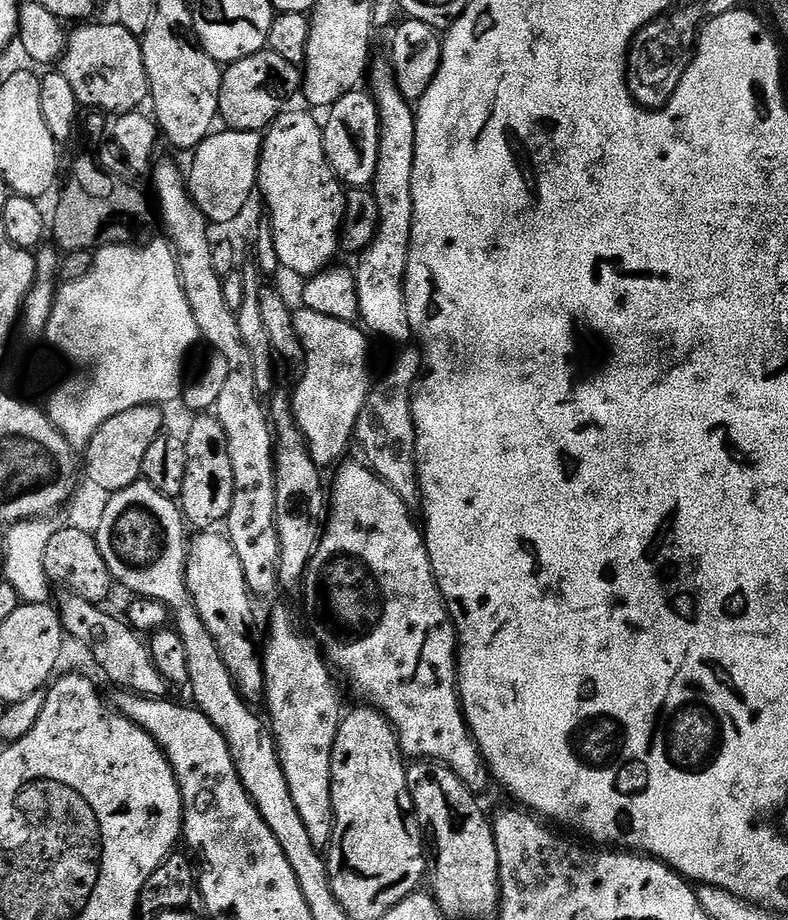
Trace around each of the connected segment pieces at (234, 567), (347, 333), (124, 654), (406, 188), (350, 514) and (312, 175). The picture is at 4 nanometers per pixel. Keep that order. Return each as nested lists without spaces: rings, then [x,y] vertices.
[[[204,530],[191,537],[186,562],[188,593],[194,606],[210,630],[210,638],[222,654],[222,662],[230,670],[236,689],[245,701],[259,701],[264,694],[264,665],[258,655],[258,640],[252,637],[256,616],[252,613],[254,597],[246,586],[246,574],[242,574],[242,562],[234,554],[234,546],[227,535],[216,530]]]
[[[307,310],[301,313],[296,316],[296,329],[300,339],[304,341],[304,363],[298,376],[300,385],[292,392],[292,413],[297,426],[300,427],[300,433],[304,435],[304,441],[308,444],[308,452],[312,460],[315,464],[319,464],[321,469],[328,470],[328,467],[331,469],[339,465],[349,455],[348,447],[353,447],[354,444],[358,414],[362,414],[362,406],[366,402],[370,387],[369,337],[365,329],[355,323],[347,324],[338,318],[326,318],[326,314],[314,314]]]
[[[61,589],[56,596],[56,609],[60,616],[60,624],[65,635],[72,641],[76,640],[104,672],[115,687],[123,691],[136,692],[152,699],[165,699],[170,685],[157,672],[149,654],[147,643],[127,621],[104,612],[104,608],[92,604],[73,592]]]
[[[387,59],[371,65],[370,80],[372,88],[370,95],[376,101],[378,118],[380,119],[380,141],[378,142],[378,170],[374,170],[370,190],[378,202],[378,230],[374,234],[374,242],[366,246],[366,250],[359,253],[357,264],[354,264],[356,285],[358,286],[358,306],[360,320],[363,327],[373,337],[381,336],[384,340],[404,346],[413,339],[408,307],[406,306],[406,290],[404,279],[408,269],[408,255],[412,245],[412,223],[414,222],[414,194],[412,193],[412,179],[414,178],[414,154],[416,153],[416,114],[413,101],[407,100],[396,85],[393,76],[393,66]]]
[[[349,459],[335,469],[336,481],[330,484],[330,507],[326,512],[326,523],[322,528],[320,543],[316,545],[316,553],[310,558],[308,569],[304,572],[304,616],[308,619],[307,631],[311,639],[315,640],[322,649],[324,659],[337,673],[345,672],[352,679],[352,688],[361,696],[361,701],[377,708],[396,730],[396,737],[400,743],[400,751],[409,761],[431,762],[446,766],[468,787],[477,794],[483,794],[490,785],[490,773],[480,749],[476,747],[476,739],[468,731],[468,721],[464,718],[464,711],[460,709],[460,689],[456,682],[456,661],[458,659],[458,645],[456,642],[456,627],[448,616],[448,606],[440,587],[436,584],[434,570],[430,566],[428,547],[424,545],[424,534],[419,523],[412,521],[408,513],[409,505],[395,490],[386,486],[373,474],[371,468],[359,459]]]
[[[285,110],[263,133],[264,145],[260,151],[258,170],[258,192],[264,195],[268,207],[267,219],[272,226],[274,250],[278,250],[280,267],[286,273],[311,278],[323,272],[333,263],[340,247],[340,225],[344,223],[344,196],[342,185],[332,173],[330,162],[324,149],[324,130],[321,121],[311,116],[313,113]]]

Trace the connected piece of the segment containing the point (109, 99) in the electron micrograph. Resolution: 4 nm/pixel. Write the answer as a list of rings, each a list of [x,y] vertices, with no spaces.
[[[84,22],[71,29],[64,45],[64,54],[58,61],[58,71],[64,75],[66,82],[70,82],[78,102],[88,110],[99,110],[101,113],[119,114],[121,112],[135,112],[141,107],[140,103],[149,99],[148,75],[144,65],[141,37],[130,34],[119,22],[112,24],[92,24]]]

